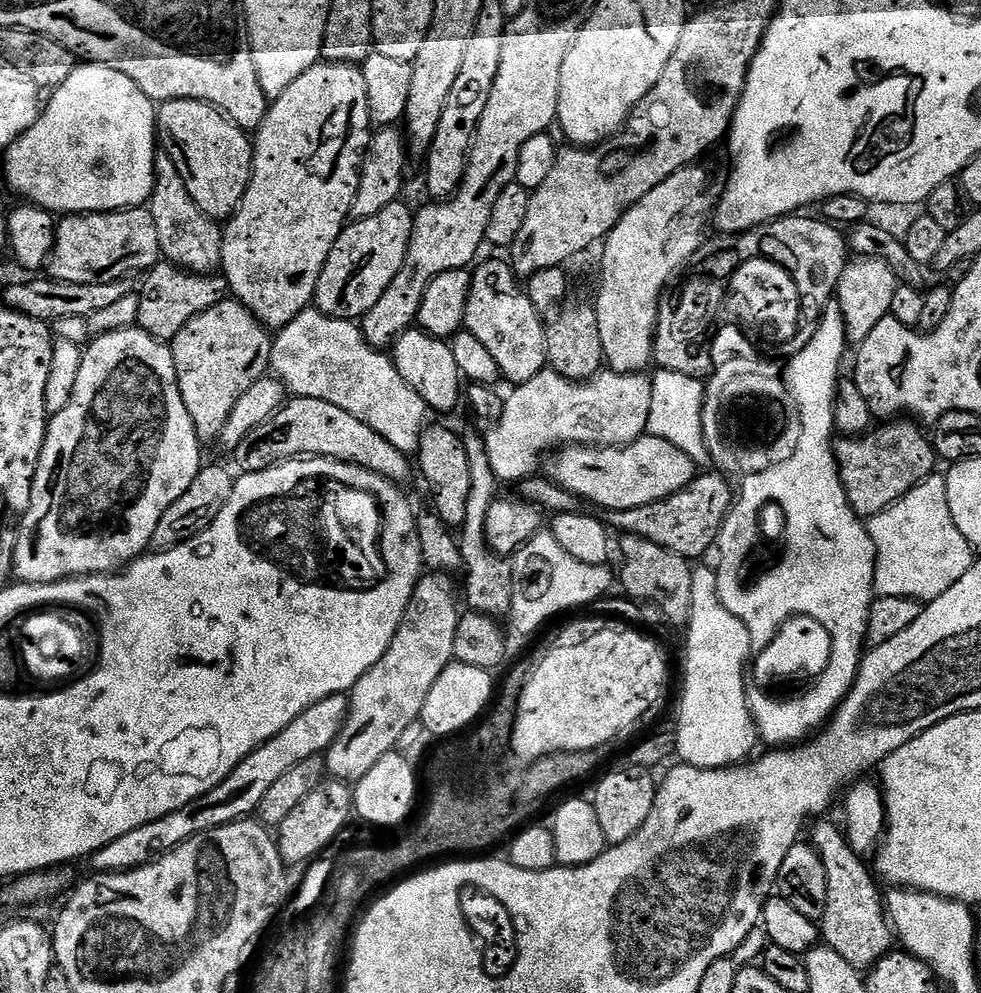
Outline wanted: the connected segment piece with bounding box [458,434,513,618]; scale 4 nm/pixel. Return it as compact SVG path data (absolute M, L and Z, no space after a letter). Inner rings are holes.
M476 434L463 437L466 446L466 458L469 459L470 493L466 504L466 518L460 527L458 536L466 574L465 603L471 611L486 613L497 618L507 617L512 610L513 572L511 563L503 556L492 551L485 538L486 515L496 499L498 481L490 466L487 441ZM496 492L496 493L495 493Z

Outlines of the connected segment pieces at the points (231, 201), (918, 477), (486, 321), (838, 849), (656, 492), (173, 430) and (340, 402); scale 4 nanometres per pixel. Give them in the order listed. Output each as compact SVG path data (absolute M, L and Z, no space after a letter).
M165 100L159 105L156 113L156 126L158 129L158 140L162 145L162 150L172 161L174 166L178 166L178 174L182 174L182 182L186 182L186 190L190 190L190 198L194 198L194 202L198 202L200 209L204 211L207 216L213 218L228 218L235 213L236 209L240 207L242 198L248 189L248 183L252 177L252 145L253 141L250 139L249 133L243 132L241 128L229 120L219 108L213 108L211 104L203 104L200 100Z
M896 418L891 422L884 422L884 424L879 428L879 426L873 427L871 431L863 436L858 436L855 438L840 438L835 441L834 451L836 454L836 465L840 467L840 480L844 483L844 489L846 490L846 494L848 495L848 501L850 502L853 510L855 510L856 515L861 518L871 518L873 516L877 516L879 512L885 512L887 508L890 507L894 502L898 502L902 497L907 494L910 490L914 490L914 486L918 486L922 481L928 479L929 476L933 475L937 471L936 464L938 465L938 457L936 455L936 449L932 446L932 441L926 435L924 436L924 432L919 423L913 422L908 418Z
M507 259L488 260L485 264L479 264L475 265L472 272L464 328L474 334L474 338L486 346L486 350L490 350L494 362L498 362L501 377L505 381L508 379L509 385L530 382L530 378L541 372L548 362L544 337L546 324L543 319L540 321L541 309L528 297Z
M828 818L817 819L813 824L816 825L812 828L810 843L822 858L822 866L826 866L826 914L818 924L823 943L832 948L834 954L842 954L842 958L846 958L846 962L850 962L850 966L861 970L870 970L894 948L894 929L888 919L885 897L882 892L880 896L880 888L876 885L877 877L874 875L873 869L871 867L868 869L860 861L863 860L861 853L852 849L841 825L839 823L837 823L838 825L831 824Z
M639 436L632 444L623 446L564 446L546 460L546 475L558 486L570 490L570 494L580 497L581 501L593 500L600 510L621 512L634 510L638 506L650 506L659 500L678 494L698 475L696 464L689 453L674 442L666 442L666 438Z
M139 326L105 332L97 335L94 340L96 341L89 348L83 349L82 366L78 366L78 382L74 382L74 394L70 396L66 410L62 410L48 421L42 454L38 458L38 470L34 474L30 506L26 514L20 517L12 567L15 575L26 584L55 584L58 580L70 580L77 576L111 574L145 555L154 538L154 530L158 530L158 522L162 522L162 514L166 514L166 510L170 510L170 506L174 506L174 502L178 502L178 498L182 498L182 494L190 490L190 482L198 478L202 467L200 461L202 441L194 430L194 422L178 390L171 347L165 341L156 340L150 334L146 334Z
M309 310L298 314L294 322L275 333L272 341L271 371L277 380L293 397L305 396L318 398L322 402L334 402L338 410L346 410L354 418L366 422L390 446L405 454L412 454L420 447L420 435L429 423L430 409L428 403L408 385L406 378L398 374L396 361L381 349L372 348L364 341L364 334L359 323L350 320L331 320L326 314Z

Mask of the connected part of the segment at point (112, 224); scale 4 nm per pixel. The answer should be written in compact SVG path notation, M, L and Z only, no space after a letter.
M147 207L125 208L123 212L68 214L57 223L56 241L46 272L53 280L75 284L114 282L131 277L131 272L147 273L161 263L158 229Z

